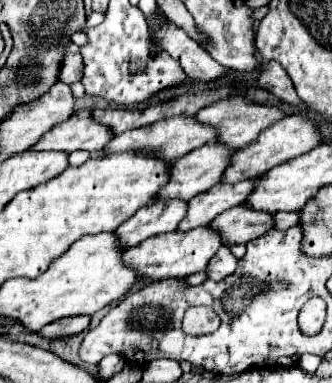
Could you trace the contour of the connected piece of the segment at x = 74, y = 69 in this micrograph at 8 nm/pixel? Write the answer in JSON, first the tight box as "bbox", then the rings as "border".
{"bbox":[59,53,83,85],"border":[[[67,53],[65,61],[63,61],[63,73],[59,73],[59,79],[67,85],[73,85],[77,81],[81,81],[81,73],[83,73],[83,57],[79,57],[79,53]]]}

